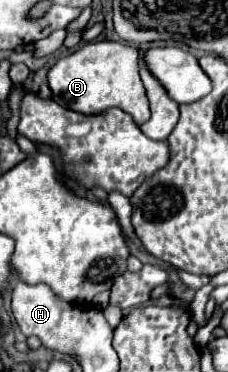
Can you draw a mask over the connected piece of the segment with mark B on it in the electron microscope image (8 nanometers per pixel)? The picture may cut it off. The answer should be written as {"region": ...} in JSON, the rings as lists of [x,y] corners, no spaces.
{"region":[[[99,41],[81,47],[79,51],[59,59],[47,73],[53,101],[65,109],[73,109],[83,115],[95,115],[111,107],[119,107],[129,113],[137,125],[145,123],[149,113],[149,101],[143,93],[139,77],[139,51],[133,45],[117,41]]]}

